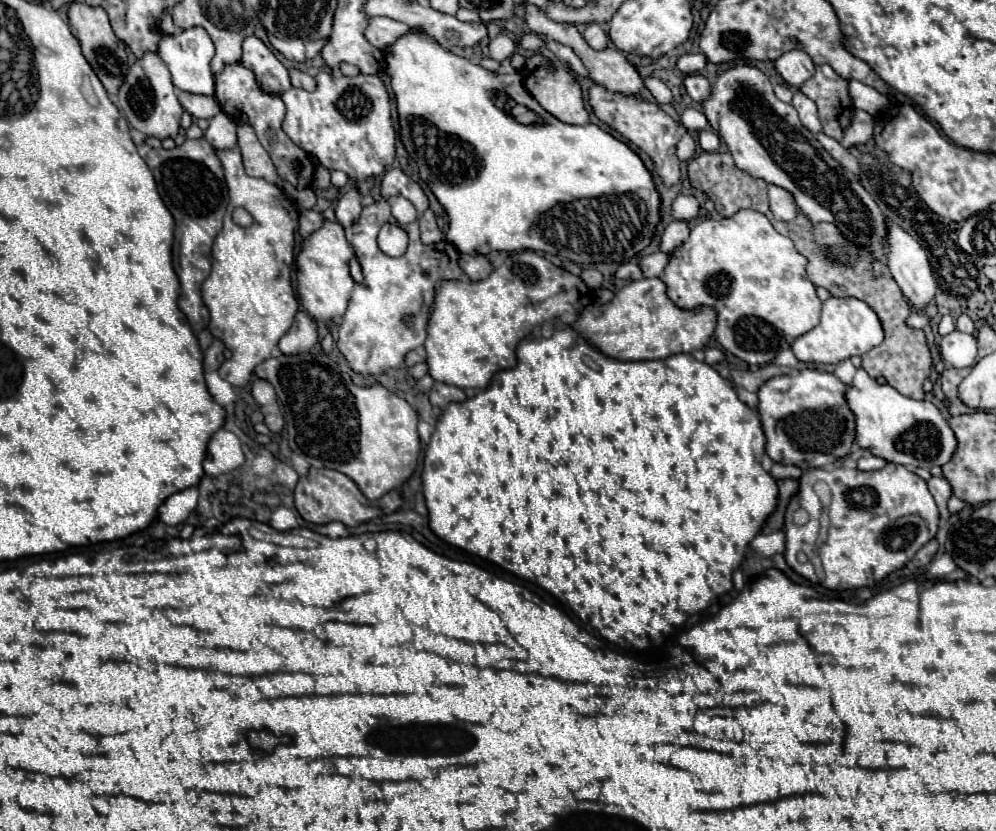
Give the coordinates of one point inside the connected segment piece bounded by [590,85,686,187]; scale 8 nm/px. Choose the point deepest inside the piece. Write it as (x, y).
(645, 124)

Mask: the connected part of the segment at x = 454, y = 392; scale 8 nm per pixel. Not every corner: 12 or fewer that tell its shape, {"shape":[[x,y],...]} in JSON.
{"shape":[[434,383],[430,397],[432,405],[442,407],[452,401],[464,401],[462,389]]}

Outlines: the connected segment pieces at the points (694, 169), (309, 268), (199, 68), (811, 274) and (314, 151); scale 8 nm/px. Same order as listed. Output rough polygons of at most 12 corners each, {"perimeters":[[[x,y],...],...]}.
{"perimeters":[[[730,153],[688,161],[690,185],[722,217],[768,211],[766,183],[736,169]],[[338,221],[302,239],[298,295],[316,321],[342,315],[354,249]],[[200,27],[162,33],[158,57],[172,83],[214,95],[214,45]],[[772,219],[808,259],[816,287],[878,313],[886,337],[862,355],[870,377],[924,399],[924,331],[892,275],[832,223]],[[376,75],[282,95],[284,133],[354,181],[394,161]]]}

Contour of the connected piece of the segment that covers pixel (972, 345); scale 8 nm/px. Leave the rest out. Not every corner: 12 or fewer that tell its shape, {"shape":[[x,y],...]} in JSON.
{"shape":[[942,337],[942,359],[956,369],[976,363],[976,337]]}

